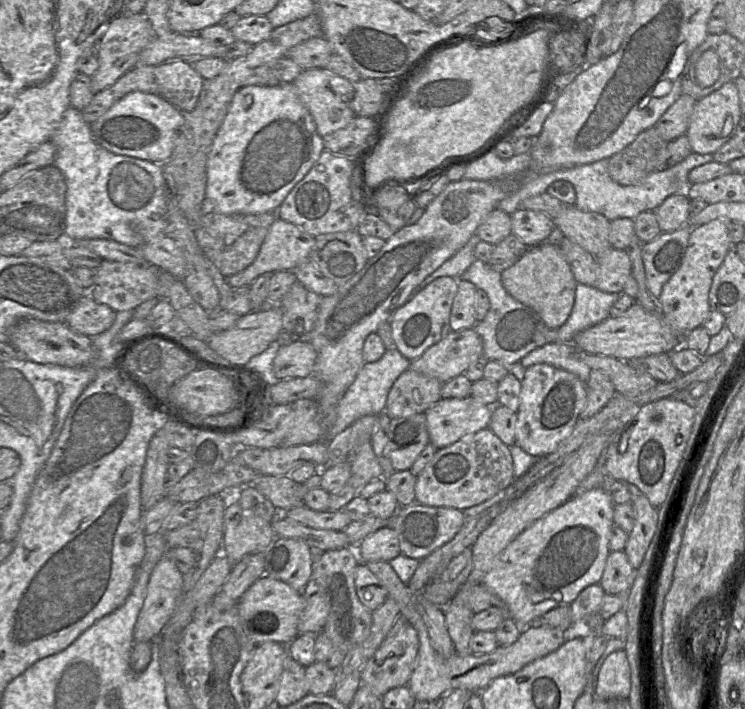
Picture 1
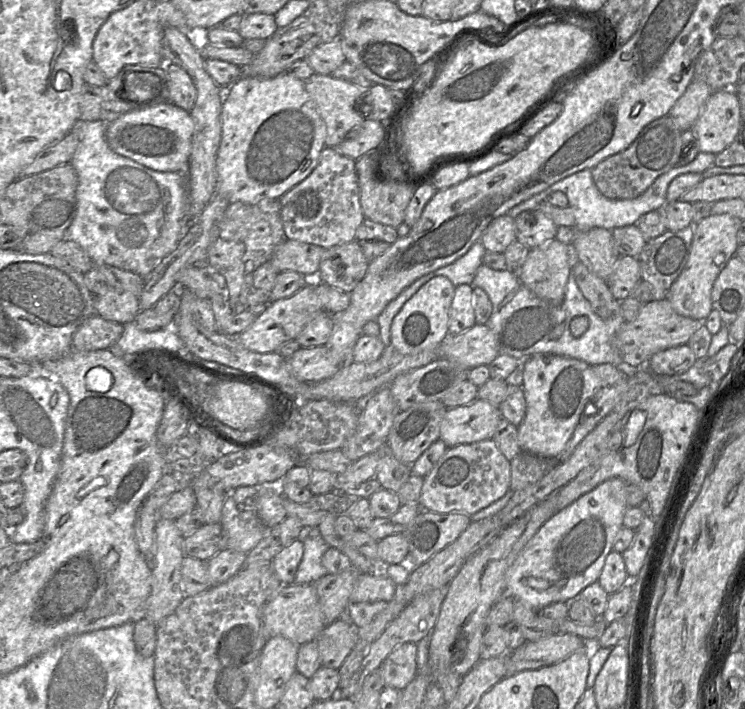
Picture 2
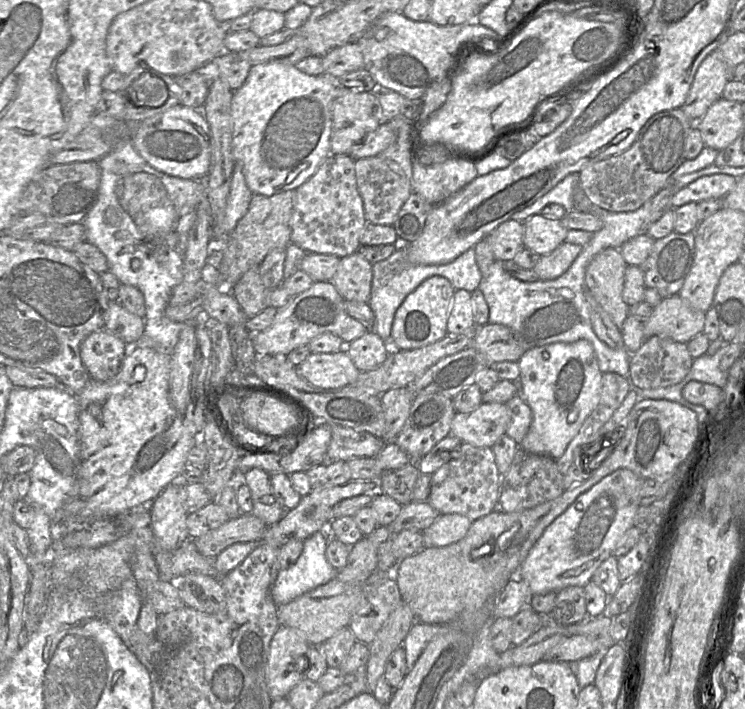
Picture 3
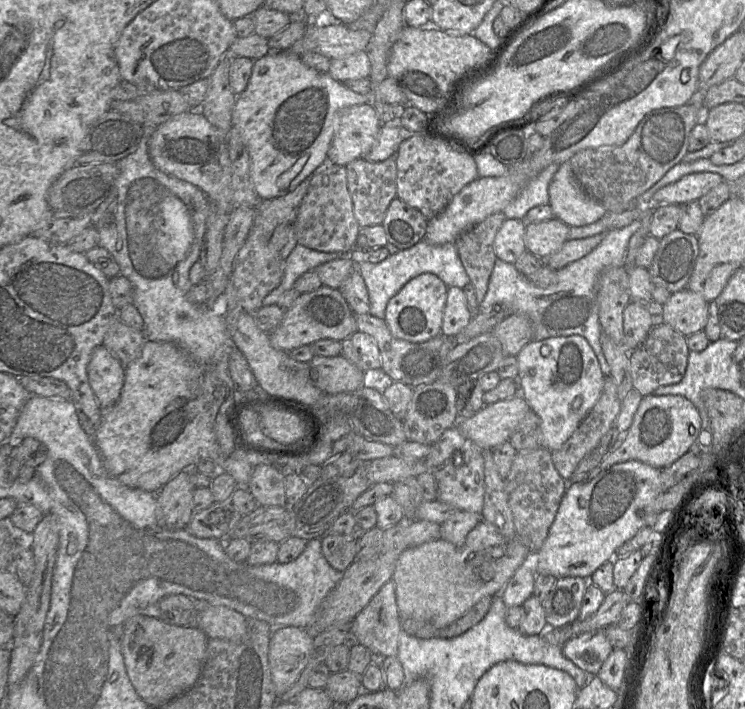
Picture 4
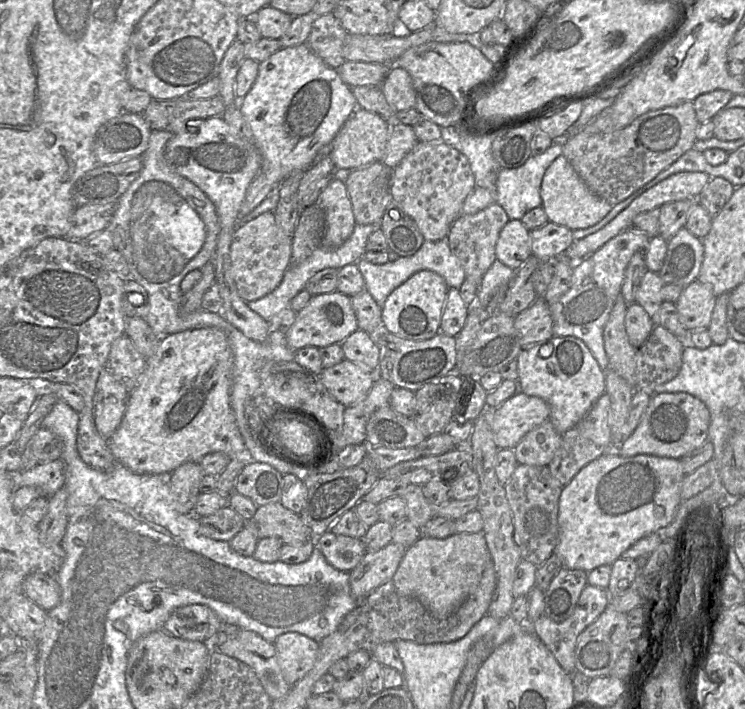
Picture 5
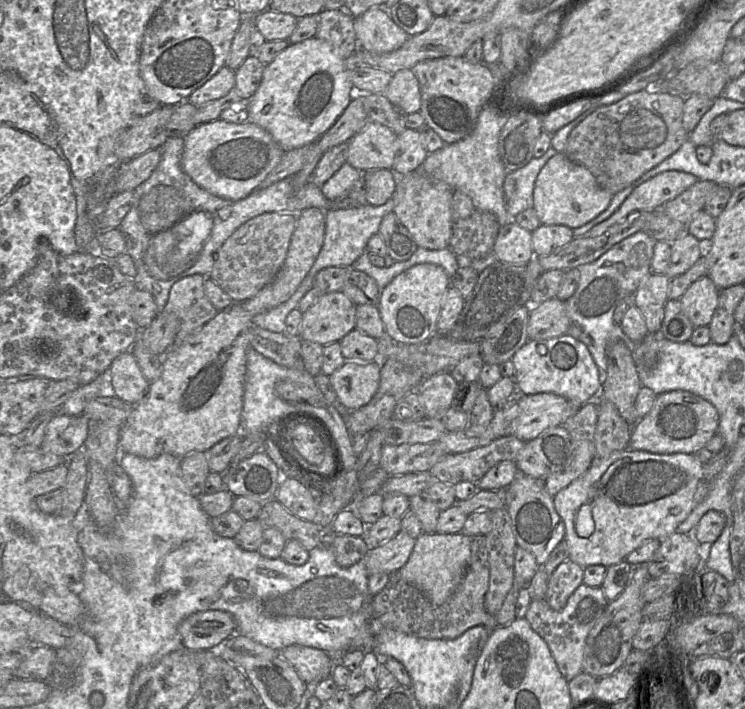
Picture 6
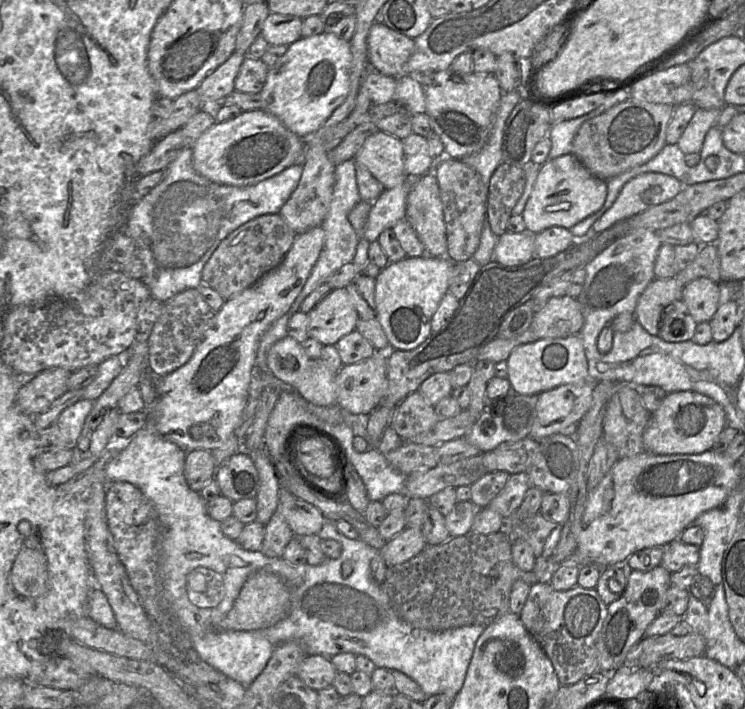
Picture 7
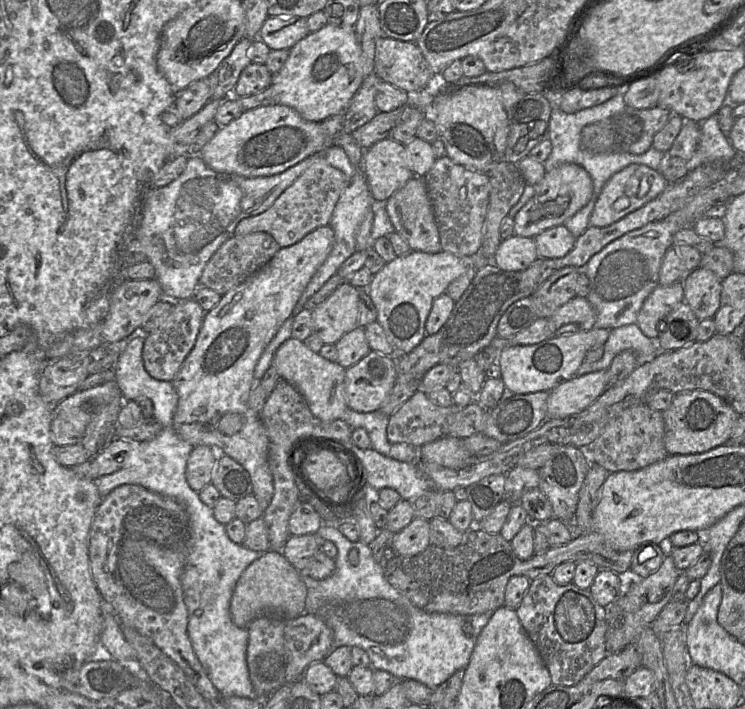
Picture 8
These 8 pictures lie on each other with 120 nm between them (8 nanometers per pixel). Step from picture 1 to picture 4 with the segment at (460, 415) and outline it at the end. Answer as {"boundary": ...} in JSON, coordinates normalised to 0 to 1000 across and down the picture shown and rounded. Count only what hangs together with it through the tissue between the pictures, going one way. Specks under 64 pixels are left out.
{"boundary":[[[694,556],[685,563],[650,571],[634,588],[616,591],[612,599],[630,626],[644,635],[660,635],[683,622],[711,578],[701,557]]]}

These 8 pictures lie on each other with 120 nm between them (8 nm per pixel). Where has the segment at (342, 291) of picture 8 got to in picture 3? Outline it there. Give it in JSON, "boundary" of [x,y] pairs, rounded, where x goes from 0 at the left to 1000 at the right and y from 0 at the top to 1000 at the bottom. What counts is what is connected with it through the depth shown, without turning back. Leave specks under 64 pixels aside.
{"boundary":[[[420,396],[412,409],[388,419],[357,464],[336,470],[342,496],[345,501],[384,502],[393,492],[411,488],[419,478],[439,468],[456,475],[467,487],[494,464],[464,440],[462,426],[444,398]]]}

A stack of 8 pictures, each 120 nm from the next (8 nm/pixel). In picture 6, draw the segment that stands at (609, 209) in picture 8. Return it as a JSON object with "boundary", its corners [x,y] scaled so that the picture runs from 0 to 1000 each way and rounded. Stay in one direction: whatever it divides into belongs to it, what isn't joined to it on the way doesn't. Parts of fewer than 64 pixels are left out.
{"boundary":[[[915,241],[886,244],[854,264],[817,307],[795,320],[781,334],[805,331],[851,299],[886,296],[936,255],[932,247]]]}

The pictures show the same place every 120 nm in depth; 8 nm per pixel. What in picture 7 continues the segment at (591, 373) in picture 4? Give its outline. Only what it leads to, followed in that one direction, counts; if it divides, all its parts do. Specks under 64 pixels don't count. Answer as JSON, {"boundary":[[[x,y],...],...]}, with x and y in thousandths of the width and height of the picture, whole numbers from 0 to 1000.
{"boundary":[[[777,471],[760,477],[729,477],[697,487],[679,508],[686,550],[699,557],[723,557],[753,543],[792,537],[784,488]]]}

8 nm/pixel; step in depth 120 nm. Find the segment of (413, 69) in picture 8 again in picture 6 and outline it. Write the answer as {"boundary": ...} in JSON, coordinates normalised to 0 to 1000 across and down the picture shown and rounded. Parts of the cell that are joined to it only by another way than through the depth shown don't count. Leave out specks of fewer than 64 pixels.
{"boundary":[[[501,8],[486,21],[474,24],[474,34],[482,68],[497,75],[526,73],[536,69],[550,52],[529,32],[519,13],[513,8]]]}

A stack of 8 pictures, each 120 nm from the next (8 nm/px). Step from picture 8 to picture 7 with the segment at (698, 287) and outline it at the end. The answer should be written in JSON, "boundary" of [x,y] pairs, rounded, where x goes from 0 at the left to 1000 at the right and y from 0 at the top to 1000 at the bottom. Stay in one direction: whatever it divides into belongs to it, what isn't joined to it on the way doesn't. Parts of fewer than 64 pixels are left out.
{"boundary":[[[948,391],[929,395],[917,403],[915,425],[936,457],[953,454],[965,432],[965,399]]]}

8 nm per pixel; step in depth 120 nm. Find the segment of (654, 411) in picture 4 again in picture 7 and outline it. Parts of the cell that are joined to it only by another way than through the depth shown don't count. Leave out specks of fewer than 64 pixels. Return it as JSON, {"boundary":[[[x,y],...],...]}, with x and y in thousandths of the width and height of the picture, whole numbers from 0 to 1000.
{"boundary":[[[932,551],[902,553],[897,554],[886,574],[874,583],[863,609],[863,626],[866,636],[877,640],[940,640],[956,633],[974,601],[974,583],[970,574],[956,561]]]}

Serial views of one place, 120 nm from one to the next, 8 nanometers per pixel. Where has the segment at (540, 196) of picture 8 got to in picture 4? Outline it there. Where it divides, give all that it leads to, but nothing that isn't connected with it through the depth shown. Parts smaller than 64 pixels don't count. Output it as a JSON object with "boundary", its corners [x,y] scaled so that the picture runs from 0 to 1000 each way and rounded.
{"boundary":[[[764,227],[756,228],[737,264],[737,286],[744,306],[762,319],[784,319],[807,309],[815,296],[792,278],[773,252]]]}

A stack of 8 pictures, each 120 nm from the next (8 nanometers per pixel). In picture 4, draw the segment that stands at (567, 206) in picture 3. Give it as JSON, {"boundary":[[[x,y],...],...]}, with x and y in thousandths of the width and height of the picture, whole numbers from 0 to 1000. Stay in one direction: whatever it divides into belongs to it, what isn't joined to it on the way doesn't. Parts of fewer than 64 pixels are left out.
{"boundary":[[[738,231],[706,260],[693,279],[675,295],[681,309],[705,310],[713,293],[737,286],[736,264],[750,233]]]}

